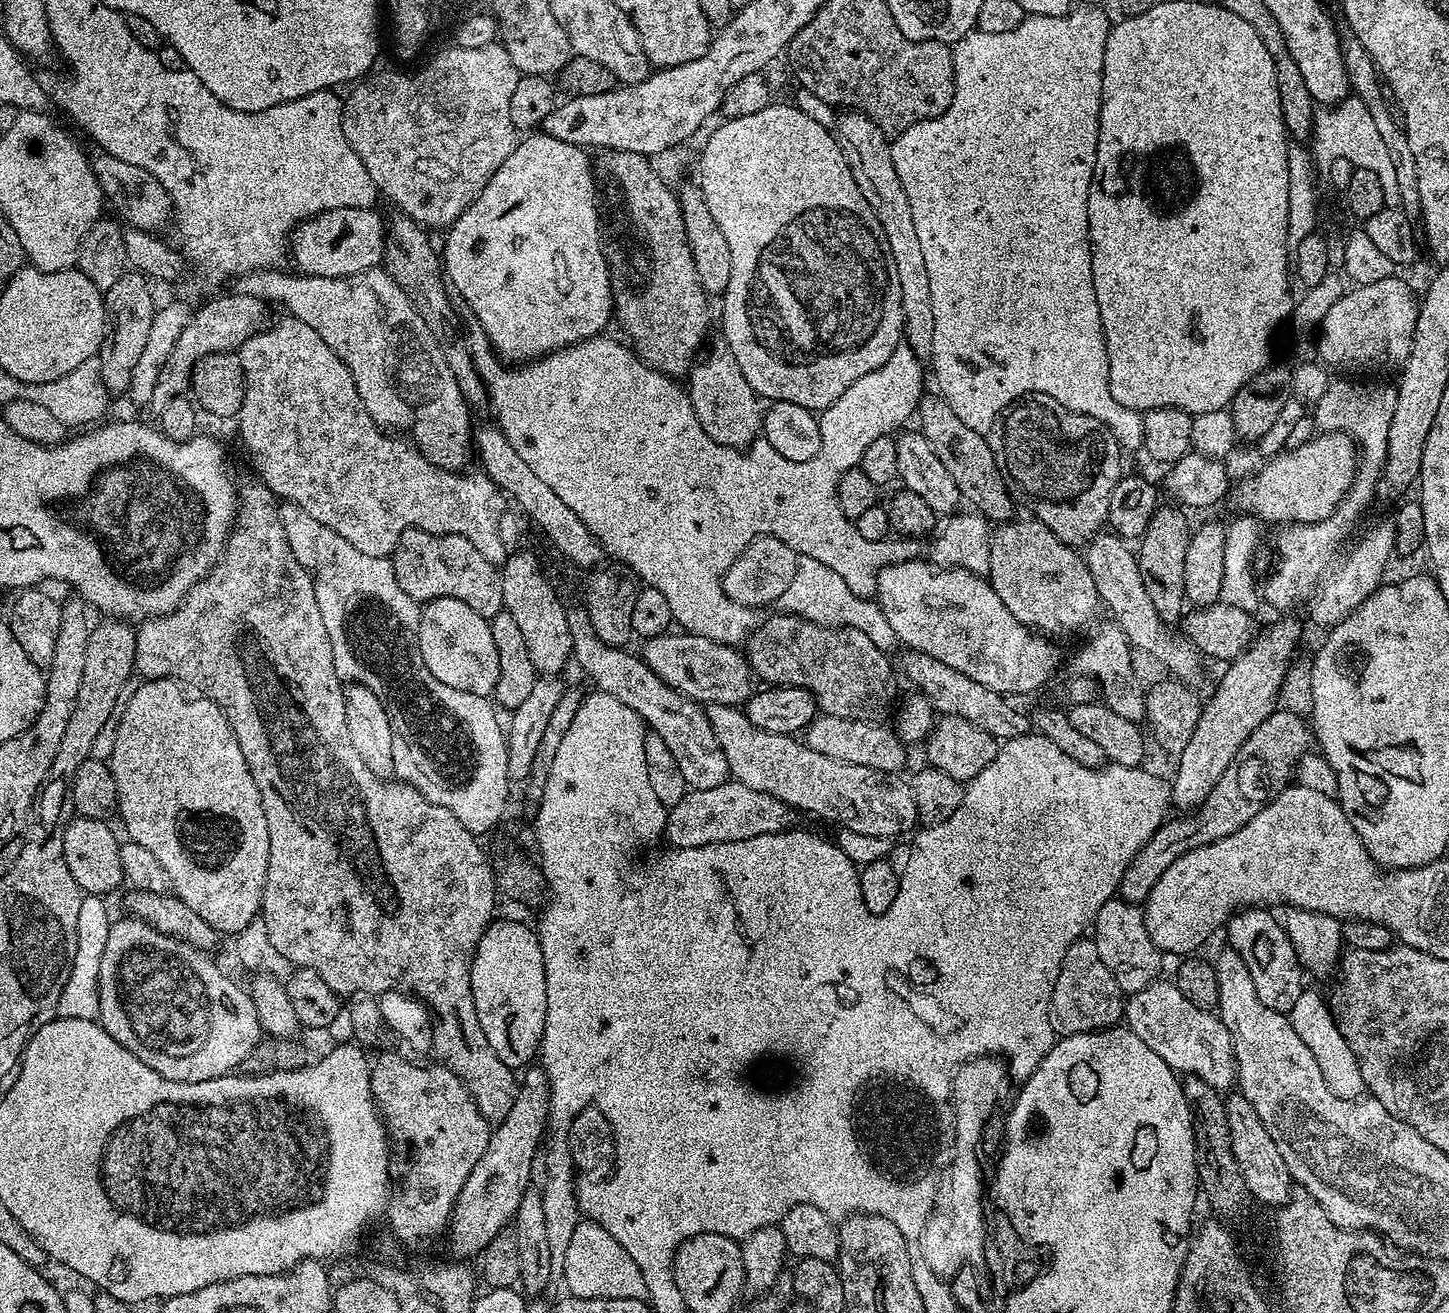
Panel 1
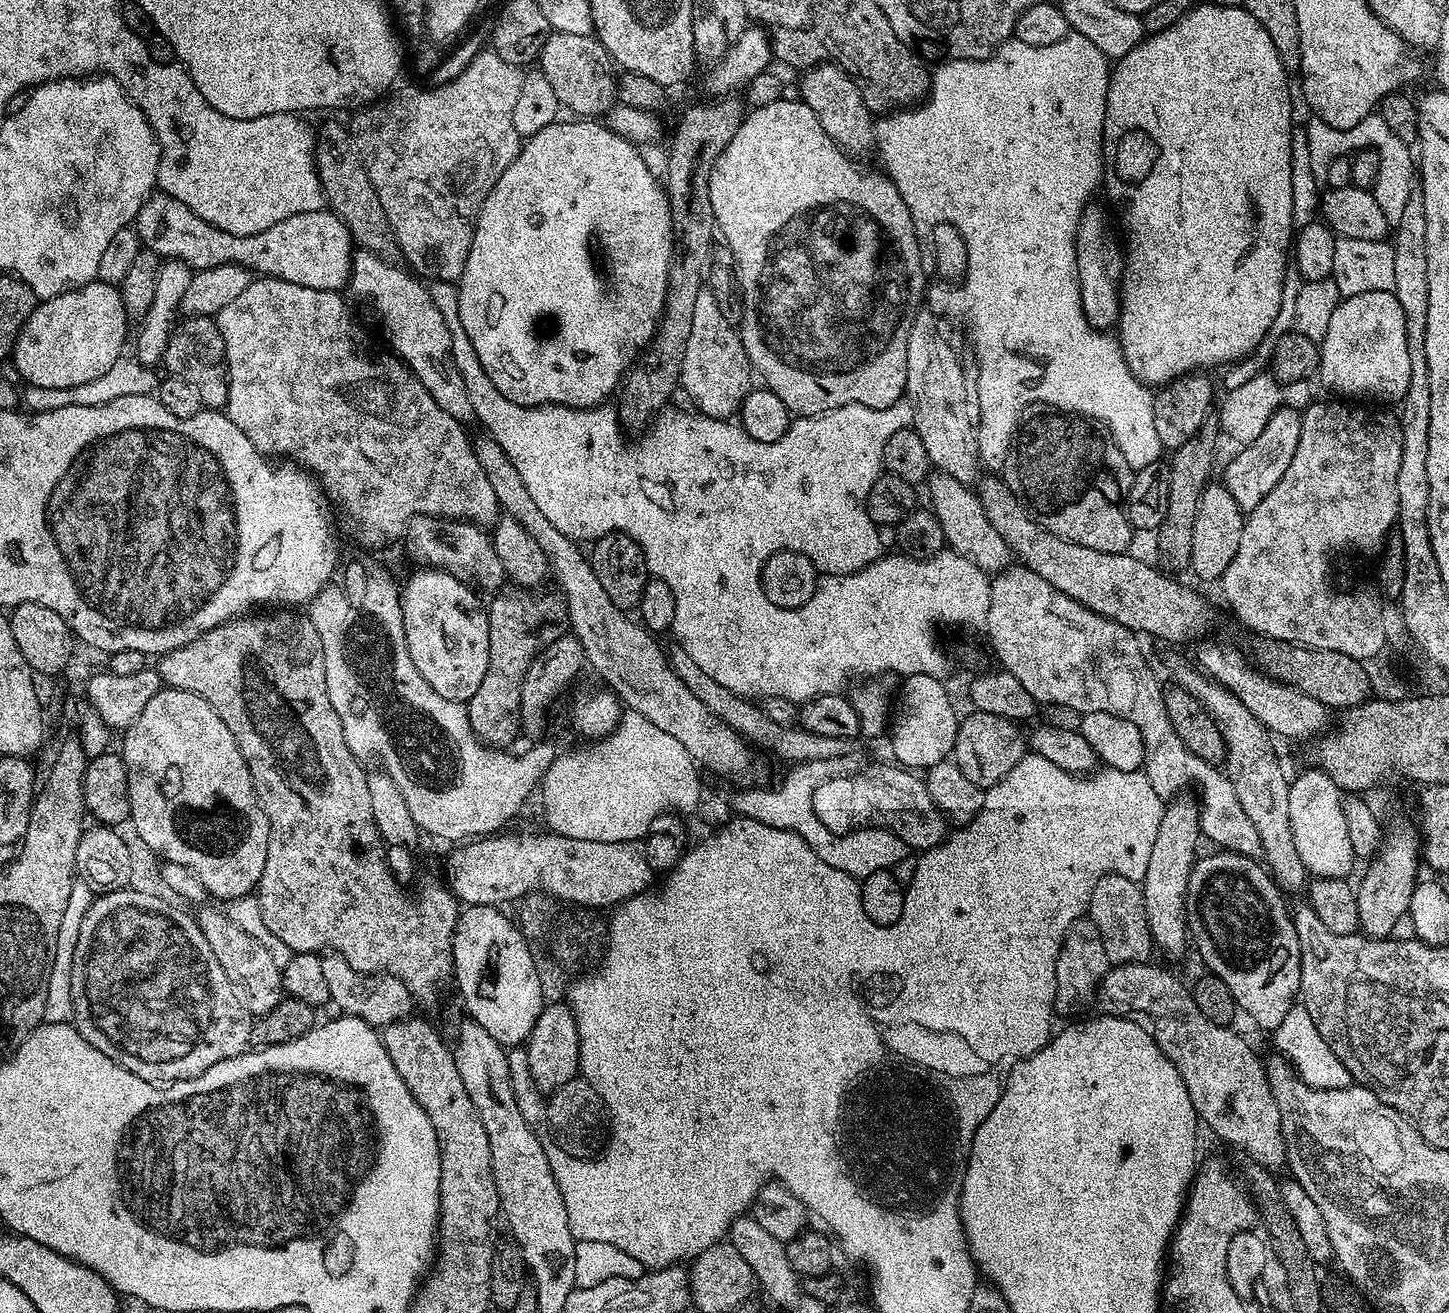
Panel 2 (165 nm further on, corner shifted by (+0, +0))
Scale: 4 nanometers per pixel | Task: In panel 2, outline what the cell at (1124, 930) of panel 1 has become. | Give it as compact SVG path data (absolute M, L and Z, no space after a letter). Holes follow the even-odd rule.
M1103 875L1091 891L1087 915L1098 926L1111 965L1145 963L1154 952L1149 923L1146 922L1143 889L1124 875Z

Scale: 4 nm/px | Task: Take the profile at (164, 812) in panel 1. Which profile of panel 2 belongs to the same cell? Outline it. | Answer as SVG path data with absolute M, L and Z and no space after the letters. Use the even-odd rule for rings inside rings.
M167 686L161 687L150 702L146 702L146 707L129 728L123 729L124 750L122 757L125 766L128 768L129 778L129 814L130 824L136 827L136 832L140 835L140 840L152 852L157 852L165 861L170 863L181 863L188 866L190 870L197 873L202 880L209 897L231 902L237 900L239 896L247 896L259 885L262 878L262 866L266 866L266 850L268 849L268 819L263 808L260 807L259 800L256 799L256 791L250 778L250 770L242 758L242 750L238 750L238 742L234 742L234 734L230 734L230 726L218 718L218 714L198 694L190 694L186 690L178 690Z

